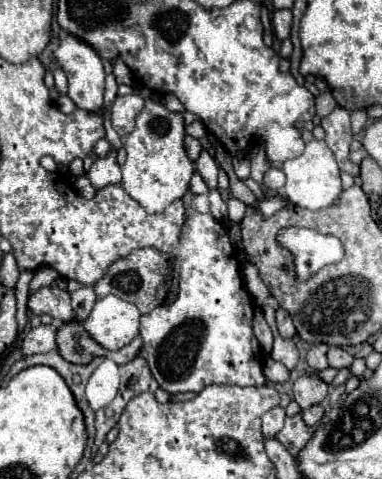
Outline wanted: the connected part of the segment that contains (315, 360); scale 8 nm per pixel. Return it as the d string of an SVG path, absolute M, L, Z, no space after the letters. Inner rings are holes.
M318 344L318 346L312 346L306 354L306 362L312 370L320 372L324 368L328 368L328 362L326 362L326 352L328 352L328 346L326 344Z

